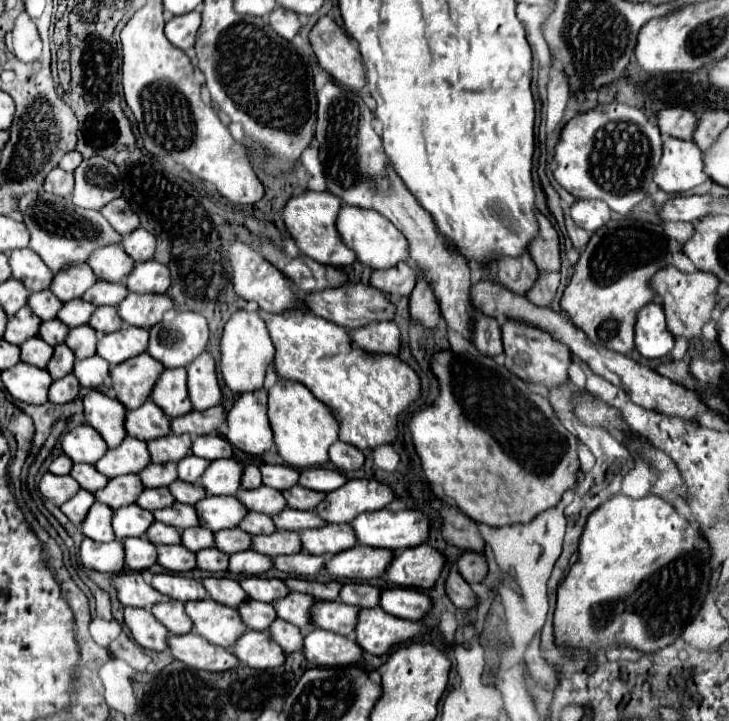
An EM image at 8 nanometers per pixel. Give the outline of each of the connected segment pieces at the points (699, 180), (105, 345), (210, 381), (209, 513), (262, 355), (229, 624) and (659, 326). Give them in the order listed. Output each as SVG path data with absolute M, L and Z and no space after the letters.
M665 139L663 157L655 171L655 183L667 193L685 193L707 181L703 171L703 153L695 141Z
M123 323L121 331L99 335L97 355L103 357L107 363L117 365L121 361L127 361L127 359L143 353L147 347L147 337L149 337L147 329Z
M203 351L195 361L187 365L187 389L195 411L205 411L207 407L221 403L215 361L207 351Z
M207 495L199 503L195 503L193 507L199 515L199 523L203 527L207 527L209 531L233 529L243 519L243 513L247 513L243 503L239 503L231 495L221 495L221 497Z
M237 311L227 321L223 337L221 337L221 375L223 375L225 385L233 393L245 393L245 391L261 389L267 367L273 361L273 353L275 353L275 347L269 339L263 317L257 313Z
M209 597L201 601L187 601L185 611L193 621L195 633L199 633L209 643L225 649L231 649L233 643L239 639L239 635L245 633L247 629L237 609L215 603Z
M653 301L637 313L635 347L647 359L661 359L671 353L673 337L667 331L663 305Z

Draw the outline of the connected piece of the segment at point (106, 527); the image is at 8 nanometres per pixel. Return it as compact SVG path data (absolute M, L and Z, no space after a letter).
M93 503L87 517L79 523L79 531L99 543L107 543L113 541L113 529L111 529L111 517L113 517L113 509L103 505L103 503Z

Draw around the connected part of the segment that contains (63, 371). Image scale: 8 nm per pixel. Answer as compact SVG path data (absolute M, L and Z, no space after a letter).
M59 343L53 347L53 357L51 363L47 365L47 371L53 377L53 381L57 381L73 371L73 363L75 363L75 355L71 357L71 349L65 343Z

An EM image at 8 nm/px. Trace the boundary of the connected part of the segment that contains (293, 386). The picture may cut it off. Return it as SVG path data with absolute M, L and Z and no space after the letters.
M277 381L275 387L269 389L269 423L275 435L275 447L279 457L295 467L315 467L315 465L327 465L329 463L329 447L339 439L339 425L335 423L331 411L319 403L307 387L301 383Z

